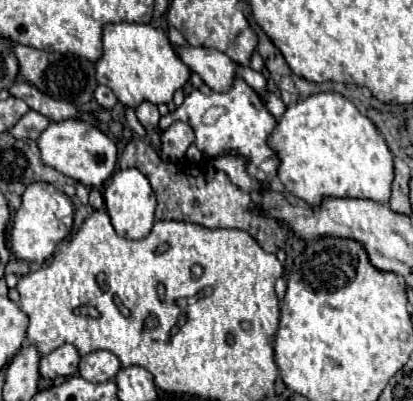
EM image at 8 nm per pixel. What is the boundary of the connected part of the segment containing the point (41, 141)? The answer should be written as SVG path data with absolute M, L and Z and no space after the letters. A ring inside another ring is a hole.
M84 120L50 122L38 138L38 150L44 166L54 168L68 178L74 178L88 188L102 188L102 184L114 174L118 160L118 148L114 140L110 140L106 134Z

